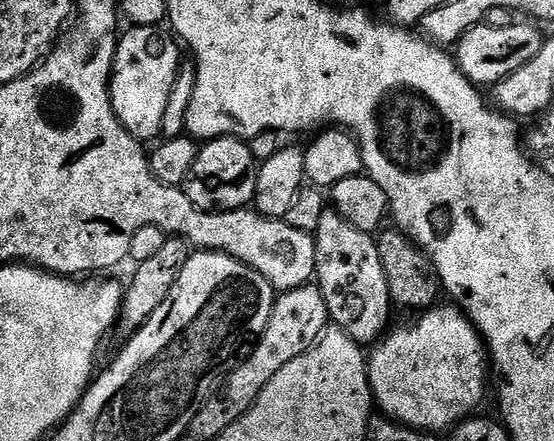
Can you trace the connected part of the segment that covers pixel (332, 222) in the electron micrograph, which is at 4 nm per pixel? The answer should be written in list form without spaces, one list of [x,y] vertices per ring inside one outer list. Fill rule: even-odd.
[[[325,209],[322,213],[322,218],[318,221],[318,229],[314,232],[314,279],[320,288],[322,297],[326,301],[328,306],[329,320],[335,326],[341,327],[343,331],[354,340],[355,343],[361,345],[372,345],[377,342],[389,330],[390,322],[388,318],[391,317],[392,311],[394,312],[394,304],[390,297],[390,289],[386,285],[386,273],[382,273],[382,257],[378,257],[378,245],[376,239],[371,234],[362,229],[358,229],[354,225],[350,225],[348,221],[341,215],[339,215],[335,209]]]

